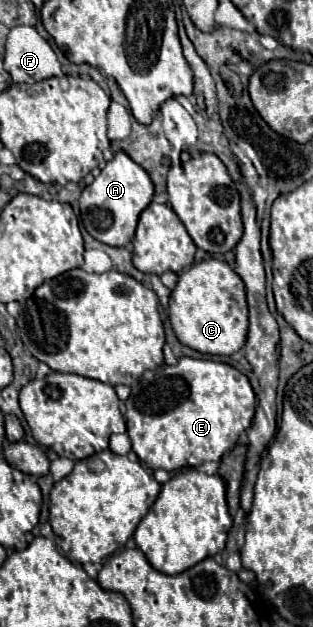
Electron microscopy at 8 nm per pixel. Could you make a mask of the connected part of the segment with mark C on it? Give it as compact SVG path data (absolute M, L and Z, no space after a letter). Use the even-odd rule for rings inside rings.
M207 258L181 272L169 298L169 320L179 342L203 354L231 356L237 352L247 340L247 316L243 280L217 258Z

